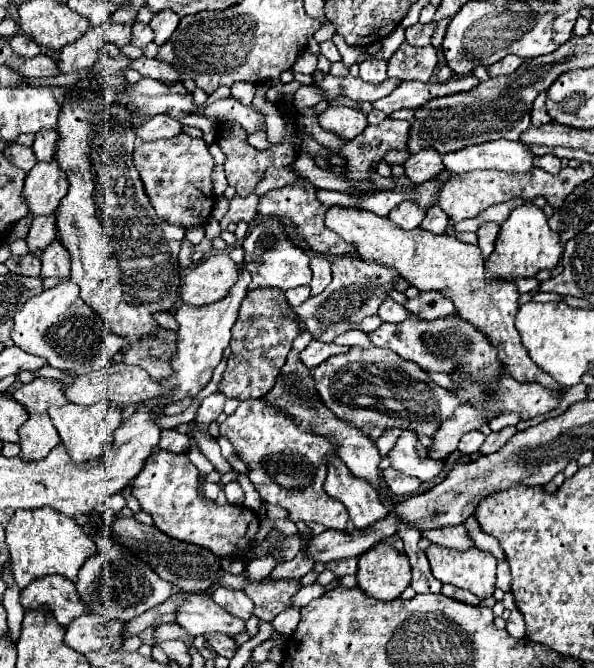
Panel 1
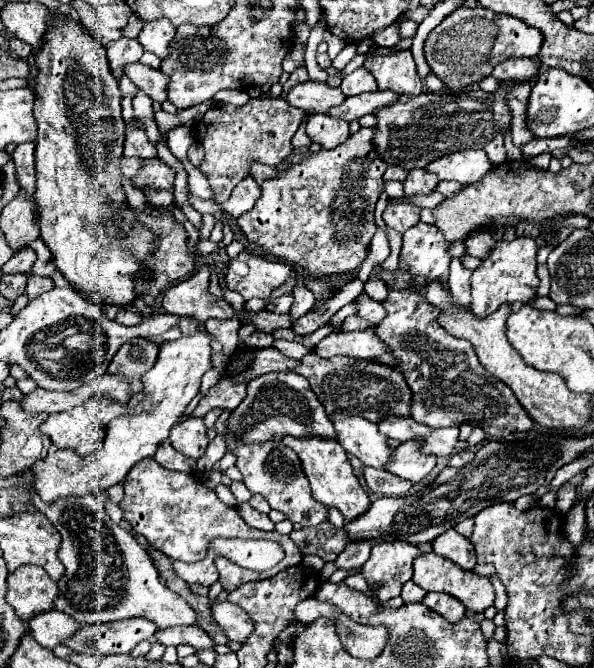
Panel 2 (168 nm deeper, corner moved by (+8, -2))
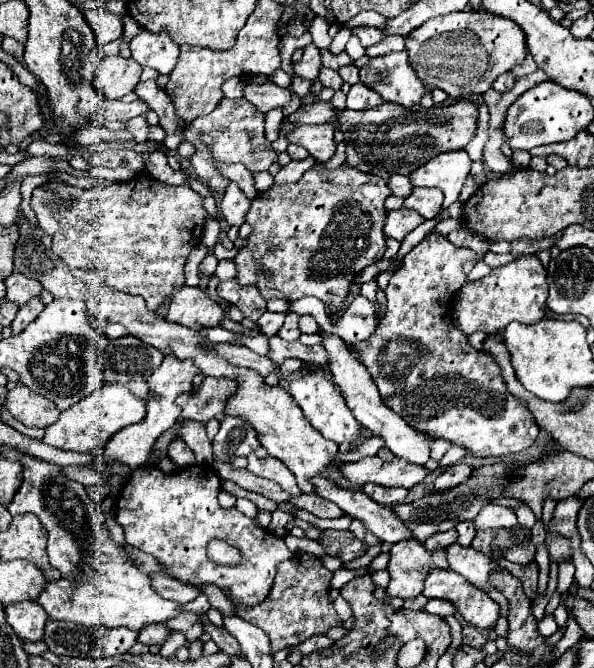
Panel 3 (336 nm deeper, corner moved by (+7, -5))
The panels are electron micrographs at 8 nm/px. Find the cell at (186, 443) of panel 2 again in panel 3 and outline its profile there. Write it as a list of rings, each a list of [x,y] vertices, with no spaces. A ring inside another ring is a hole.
[[[173,439],[173,443],[169,443],[167,447],[167,457],[175,463],[175,467],[191,467],[195,463],[195,455],[193,451],[181,441],[181,439]]]

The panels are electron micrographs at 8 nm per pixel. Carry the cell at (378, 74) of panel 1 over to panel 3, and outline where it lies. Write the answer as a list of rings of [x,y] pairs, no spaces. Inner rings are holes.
[[[357,83],[347,93],[347,109],[373,109],[383,103],[381,95],[377,95],[373,89],[365,87],[363,83]]]

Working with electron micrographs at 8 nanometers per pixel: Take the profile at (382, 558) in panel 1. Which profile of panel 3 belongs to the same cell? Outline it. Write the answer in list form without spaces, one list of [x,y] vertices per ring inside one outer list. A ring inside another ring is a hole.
[[[399,541],[391,547],[389,597],[413,599],[423,591],[425,575],[431,569],[449,569],[445,549],[427,551],[419,541]]]

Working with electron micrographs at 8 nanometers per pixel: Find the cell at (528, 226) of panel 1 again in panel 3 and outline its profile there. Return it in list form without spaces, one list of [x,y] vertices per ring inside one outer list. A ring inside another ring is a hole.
[[[525,255],[509,265],[493,269],[487,277],[479,281],[465,283],[457,293],[453,305],[453,323],[463,333],[483,331],[489,335],[505,331],[511,321],[533,325],[543,319],[547,299],[547,273],[535,255]]]

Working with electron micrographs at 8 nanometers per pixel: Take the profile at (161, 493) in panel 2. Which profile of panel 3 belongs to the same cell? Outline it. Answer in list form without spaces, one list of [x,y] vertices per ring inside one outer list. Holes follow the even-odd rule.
[[[153,465],[137,467],[137,471],[131,473],[129,483],[123,487],[121,497],[117,499],[115,521],[125,531],[125,543],[153,555],[169,577],[173,577],[185,585],[193,585],[197,589],[201,589],[205,585],[217,585],[227,595],[227,599],[231,599],[233,603],[253,607],[255,603],[265,601],[265,597],[269,595],[269,591],[273,587],[277,565],[285,559],[291,559],[293,553],[287,549],[287,545],[281,537],[275,537],[267,529],[259,527],[253,519],[245,517],[235,507],[223,509],[217,501],[219,491],[221,491],[221,477],[209,465],[191,465],[191,467],[185,467],[185,469],[181,469],[177,473],[169,473],[169,475]],[[213,539],[221,539],[221,541],[229,543],[231,547],[239,549],[241,561],[237,565],[213,563],[207,557],[207,545]]]

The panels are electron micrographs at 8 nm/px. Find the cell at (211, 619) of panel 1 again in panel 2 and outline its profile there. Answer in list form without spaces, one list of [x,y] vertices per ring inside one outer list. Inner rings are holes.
[[[94,494],[82,498],[70,496],[56,504],[44,504],[38,496],[32,496],[32,502],[62,534],[58,558],[66,572],[58,582],[60,596],[54,602],[56,610],[80,624],[102,624],[136,616],[156,622],[158,628],[196,624],[196,610],[166,588],[148,552],[130,532],[108,518],[108,512]]]

